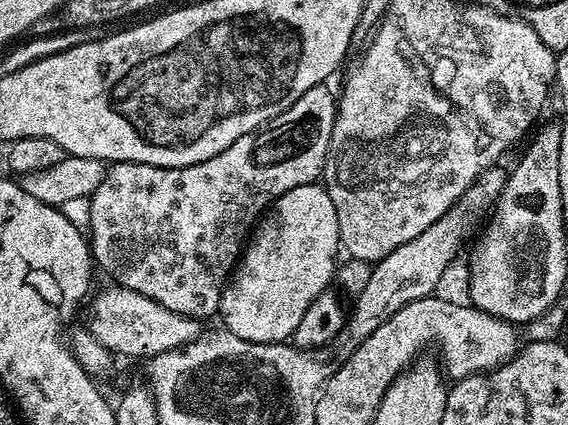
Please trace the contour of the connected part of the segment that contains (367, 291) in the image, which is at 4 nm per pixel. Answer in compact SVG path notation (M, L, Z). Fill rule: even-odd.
M499 165L492 166L488 170L481 172L474 184L466 188L463 196L450 207L444 215L422 236L414 236L414 240L406 240L402 248L394 248L385 258L380 259L371 267L369 279L366 286L355 295L356 303L352 306L351 312L347 315L344 326L339 332L339 341L344 341L345 351L351 352L374 332L374 328L379 328L381 324L386 324L398 308L406 308L414 300L431 298L437 293L436 285L444 278L444 273L448 270L448 265L456 258L456 253L464 246L464 241L472 234L472 229L476 226L476 221L488 210L488 205L495 203L501 192L504 190L506 181L505 171L500 171Z

